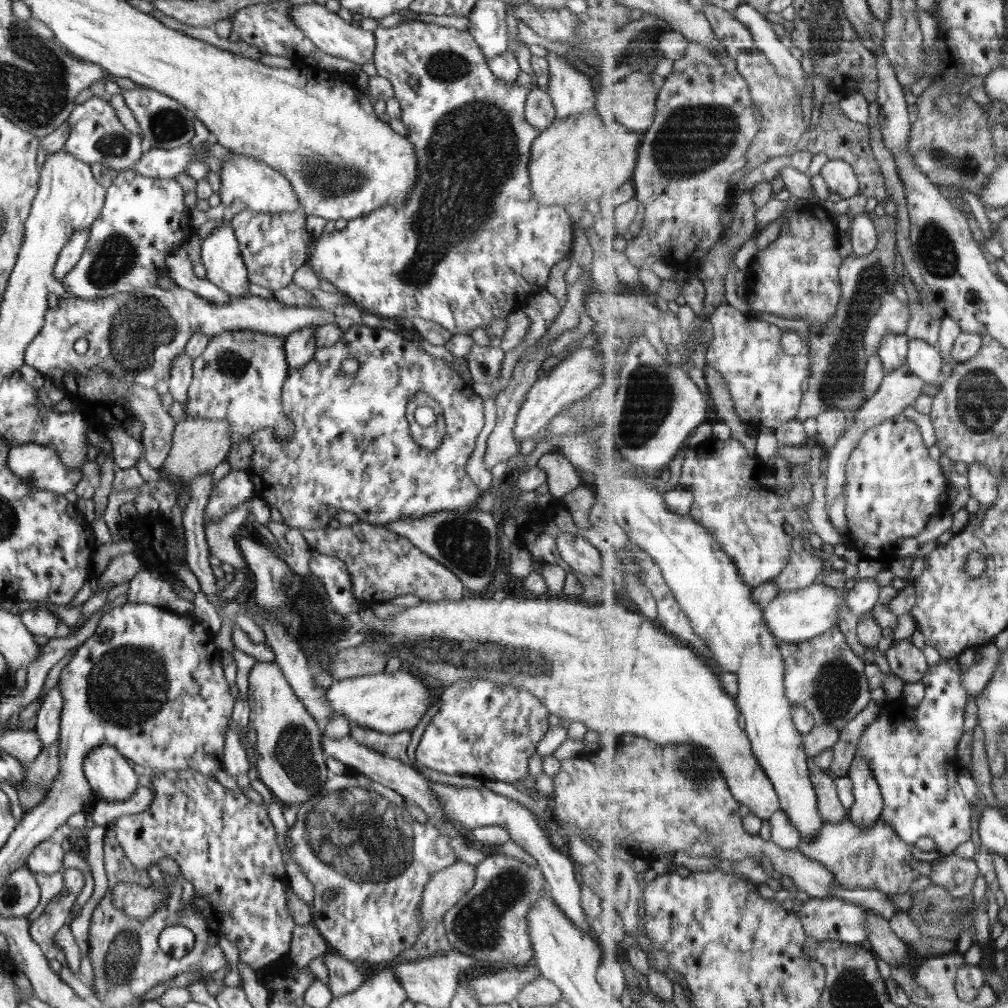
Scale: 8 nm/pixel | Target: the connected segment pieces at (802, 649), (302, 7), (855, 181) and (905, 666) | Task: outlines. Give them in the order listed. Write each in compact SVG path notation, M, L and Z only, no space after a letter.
M834 626L829 633L811 641L780 640L786 659L786 676L789 698L795 706L808 708L820 726L832 724L844 730L848 724L875 700L870 678L866 674L864 658L854 652L847 634Z
M316 2L292 4L290 9L288 9L288 16L318 46L321 53L331 54L332 56L344 58L361 65L370 61L374 62L374 33L366 31L362 27L353 26L352 23L346 22L335 12L328 10L324 5Z
M830 159L823 167L821 174L828 183L830 190L839 193L843 198L852 199L856 194L862 193L863 184L858 171L848 161Z
M910 638L894 640L886 656L892 671L910 683L925 681L931 669L924 649L916 646Z

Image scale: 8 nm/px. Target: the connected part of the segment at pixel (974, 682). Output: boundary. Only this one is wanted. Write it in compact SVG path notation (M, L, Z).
M993 641L983 647L983 659L976 666L966 670L962 664L962 676L970 696L982 695L988 689L996 677L996 670L1000 666L1000 656L1002 656L1002 650Z

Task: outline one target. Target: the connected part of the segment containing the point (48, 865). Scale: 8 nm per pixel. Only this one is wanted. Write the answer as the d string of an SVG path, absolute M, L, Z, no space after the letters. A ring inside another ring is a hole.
M50 840L40 842L28 855L25 865L33 873L54 874L63 869L62 860L64 860L64 854L64 848L60 846L60 843Z

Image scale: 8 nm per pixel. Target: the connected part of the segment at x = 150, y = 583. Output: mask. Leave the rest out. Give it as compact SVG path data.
M140 566L138 572L129 582L130 587L125 593L128 604L144 602L152 606L169 608L176 613L192 615L194 604L182 597L178 597L173 587L150 570Z

